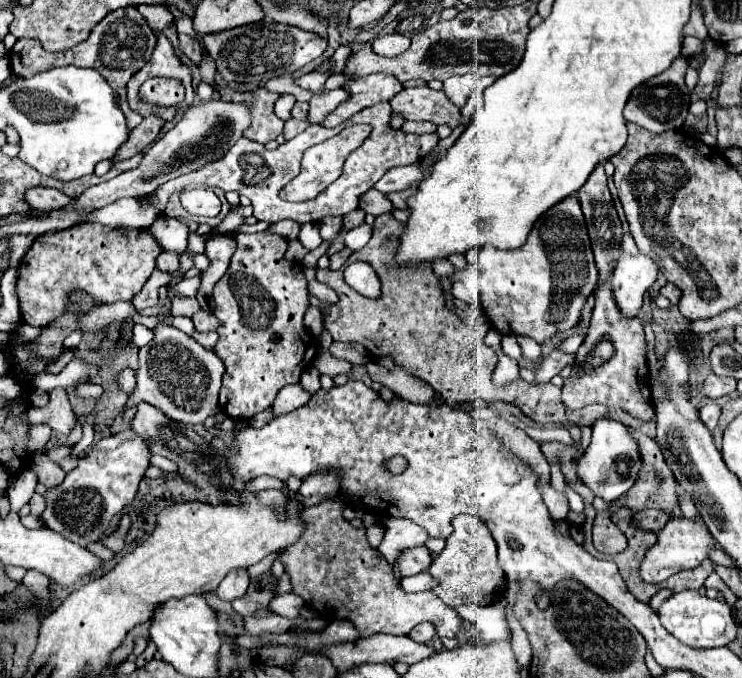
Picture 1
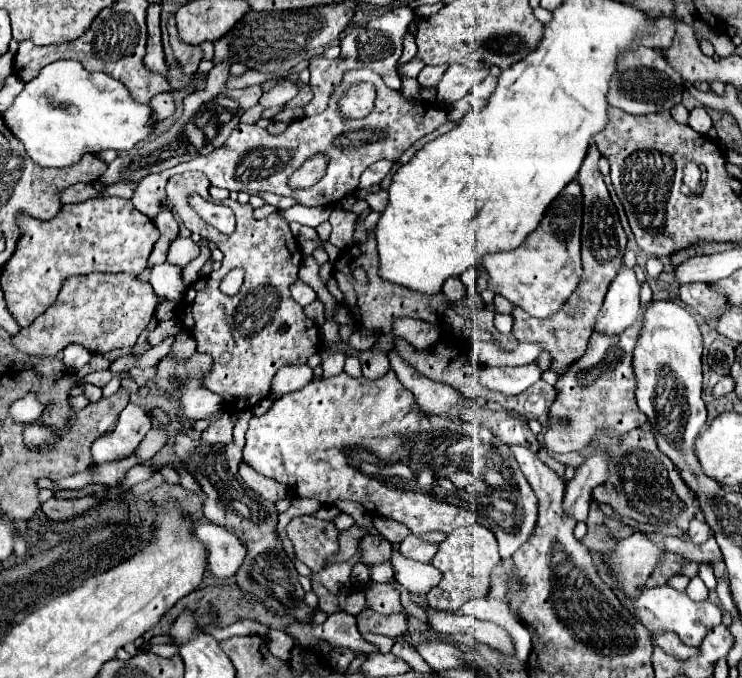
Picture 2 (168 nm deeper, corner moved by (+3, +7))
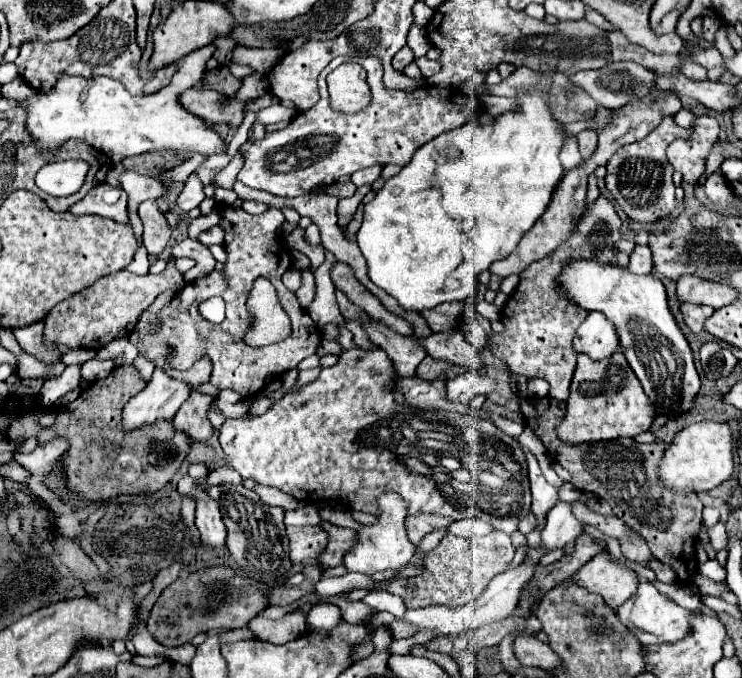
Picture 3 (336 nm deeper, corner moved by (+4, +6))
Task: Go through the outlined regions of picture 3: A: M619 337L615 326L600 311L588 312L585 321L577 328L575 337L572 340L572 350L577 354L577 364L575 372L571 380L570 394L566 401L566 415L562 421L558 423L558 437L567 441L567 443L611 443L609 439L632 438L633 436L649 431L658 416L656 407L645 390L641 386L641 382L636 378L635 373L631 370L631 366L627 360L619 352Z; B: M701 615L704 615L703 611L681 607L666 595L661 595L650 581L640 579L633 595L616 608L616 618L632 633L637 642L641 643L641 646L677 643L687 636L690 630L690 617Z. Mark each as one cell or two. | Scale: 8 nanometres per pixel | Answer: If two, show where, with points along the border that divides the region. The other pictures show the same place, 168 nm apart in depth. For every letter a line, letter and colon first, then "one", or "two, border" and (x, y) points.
A: two, border (618, 352), (601, 360), (592, 359), (582, 353), (577, 354)
B: one

